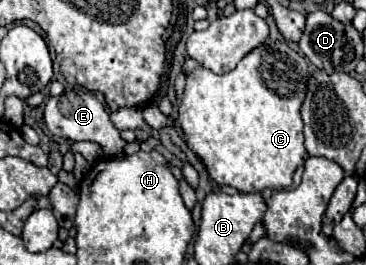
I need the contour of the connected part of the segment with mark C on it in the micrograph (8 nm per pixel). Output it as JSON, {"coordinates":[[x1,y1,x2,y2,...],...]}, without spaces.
{"coordinates":[[267,40,263,46,251,50,239,64,235,70,231,70,229,74,223,74,223,76,217,76,213,74,211,70,199,66,195,68,189,76,187,76,187,84,185,84,185,92,183,92,183,98,179,102,179,126,183,130,183,136,185,136,185,142,187,146,203,160,209,176,219,184,219,186,233,186,237,188,239,192,261,192,265,188,273,188,273,190,281,190,281,188,289,188,293,184,293,174,295,170,305,162,305,146,303,146,303,120,301,120,301,104,305,100,305,92,307,92,307,60,305,56,301,56,299,52,295,52,289,44,281,42,281,40]]}

